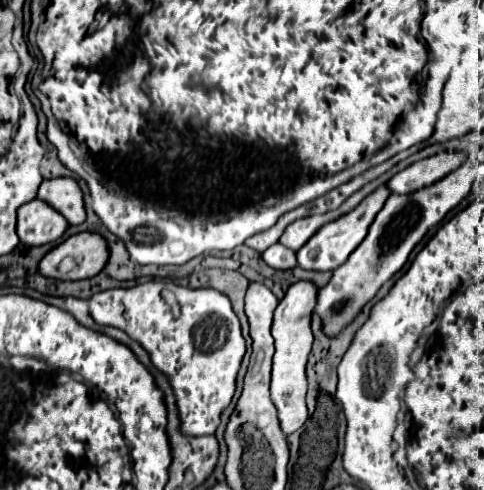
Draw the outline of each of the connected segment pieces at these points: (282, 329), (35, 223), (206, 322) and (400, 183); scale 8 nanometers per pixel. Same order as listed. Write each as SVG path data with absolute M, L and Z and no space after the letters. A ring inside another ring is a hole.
M298 281L294 283L280 305L274 311L274 325L272 325L272 337L276 341L276 353L274 353L274 365L272 365L272 401L278 409L280 427L286 435L298 431L308 421L308 411L304 403L306 395L306 361L312 347L312 313L318 299L318 287L312 281Z
M32 199L18 209L18 237L24 245L56 241L62 237L66 227L66 217L42 199Z
M150 281L150 283L136 285L132 289L102 291L100 295L94 295L90 299L90 315L100 325L110 325L126 331L150 353L152 363L160 371L164 371L164 375L168 375L180 409L180 421L184 433L212 435L220 423L220 413L232 401L234 387L236 387L236 373L240 369L240 361L246 351L244 337L240 333L240 321L232 311L228 297L220 295L220 291L211 288L190 289L190 287L178 286L172 281L161 281L164 283Z
M442 151L442 153L436 153L432 157L426 157L422 161L412 163L404 171L396 173L390 179L388 187L390 187L392 193L400 193L400 195L402 193L418 191L422 187L428 187L428 185L440 181L450 171L458 169L464 161L466 161L466 153L460 153L460 151Z

